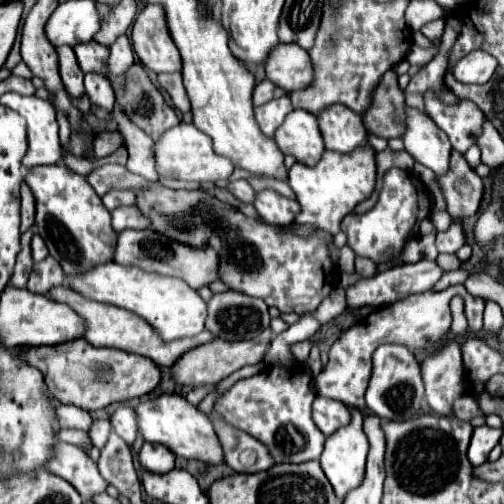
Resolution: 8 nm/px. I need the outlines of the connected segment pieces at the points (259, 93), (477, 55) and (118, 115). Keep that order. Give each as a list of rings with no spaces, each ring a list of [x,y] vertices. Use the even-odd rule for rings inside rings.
[[[265,79],[265,81],[261,81],[261,83],[255,87],[255,91],[253,91],[253,103],[255,103],[255,105],[263,105],[263,103],[267,103],[267,101],[271,101],[271,99],[275,99],[275,97],[283,97],[283,95],[287,95],[285,89],[277,87],[277,85],[271,83],[269,79]]]
[[[471,51],[451,65],[451,73],[457,81],[465,85],[483,85],[487,83],[497,69],[497,59],[485,51]]]
[[[115,103],[115,111],[113,111],[113,119],[119,123],[121,135],[127,141],[127,151],[129,151],[129,161],[127,161],[127,169],[131,173],[137,173],[149,181],[157,181],[157,173],[155,173],[155,159],[151,157],[151,145],[153,139],[141,131],[139,127],[135,127],[121,111],[121,107]]]

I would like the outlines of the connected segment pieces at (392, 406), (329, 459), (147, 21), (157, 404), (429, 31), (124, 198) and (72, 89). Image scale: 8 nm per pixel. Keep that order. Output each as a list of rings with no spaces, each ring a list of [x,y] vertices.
[[[381,345],[373,353],[373,373],[365,393],[367,407],[387,421],[407,421],[413,417],[413,379],[421,379],[415,355],[403,345]]]
[[[349,407],[349,411],[351,411],[351,423],[327,437],[325,451],[321,455],[321,467],[323,467],[329,483],[333,485],[337,499],[341,499],[341,501],[345,499],[345,495],[351,489],[361,485],[361,481],[365,477],[365,457],[369,451],[369,443],[367,443],[367,437],[363,433],[363,413],[355,407]]]
[[[147,5],[135,19],[131,31],[133,49],[139,61],[153,73],[173,73],[183,69],[183,61],[169,33],[163,5]]]
[[[161,395],[157,399],[139,403],[137,407],[139,417],[139,433],[149,443],[163,443],[167,445],[175,455],[185,459],[197,459],[209,465],[219,465],[225,461],[221,443],[217,439],[217,433],[205,413],[201,413],[195,405],[191,405],[185,397],[179,395]]]
[[[437,19],[437,21],[427,23],[421,31],[423,31],[425,37],[441,37],[443,35],[443,27],[445,27],[445,21],[443,19]]]
[[[111,191],[103,195],[103,205],[113,211],[119,205],[135,205],[135,193],[133,191]]]
[[[59,47],[57,49],[59,53],[59,73],[61,73],[61,79],[63,79],[63,85],[65,89],[69,91],[69,95],[73,95],[73,99],[79,99],[83,97],[85,89],[83,89],[83,71],[79,69],[79,63],[75,59],[75,53],[71,47]]]

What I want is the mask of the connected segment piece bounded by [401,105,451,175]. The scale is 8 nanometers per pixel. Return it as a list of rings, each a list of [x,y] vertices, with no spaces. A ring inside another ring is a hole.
[[[405,105],[405,133],[403,133],[403,143],[405,151],[409,151],[415,161],[423,163],[437,175],[443,175],[445,169],[449,169],[449,153],[451,153],[451,143],[447,141],[447,135],[427,117],[423,111]]]

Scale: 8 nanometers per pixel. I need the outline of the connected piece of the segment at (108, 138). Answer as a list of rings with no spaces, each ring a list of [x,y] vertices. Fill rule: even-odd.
[[[101,133],[95,139],[95,159],[107,157],[115,153],[121,147],[121,135],[119,133]]]

